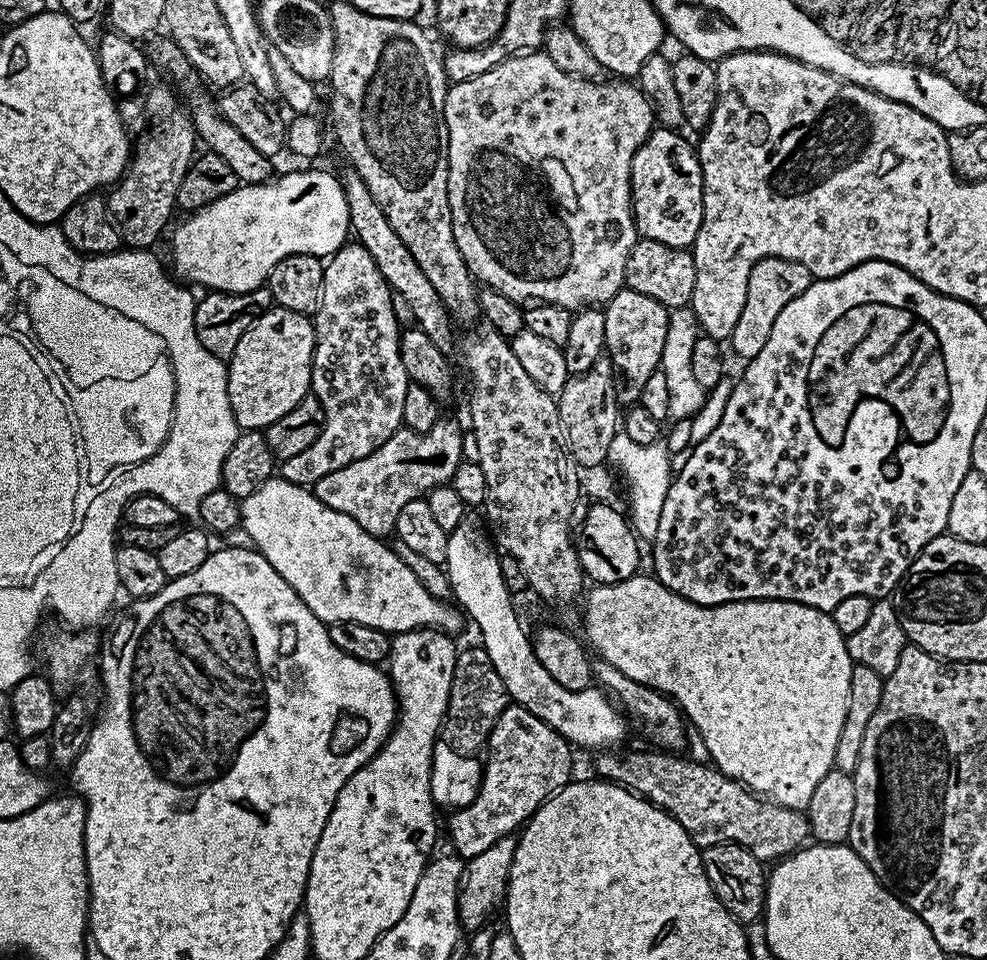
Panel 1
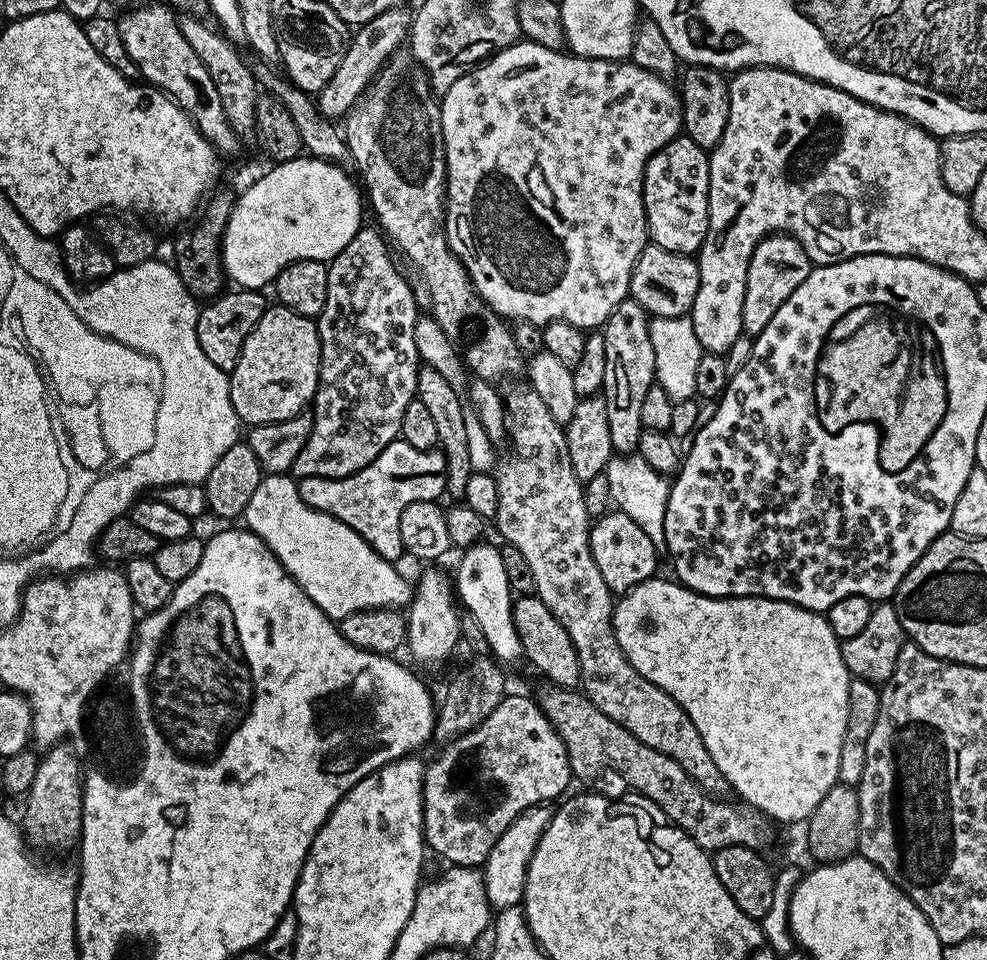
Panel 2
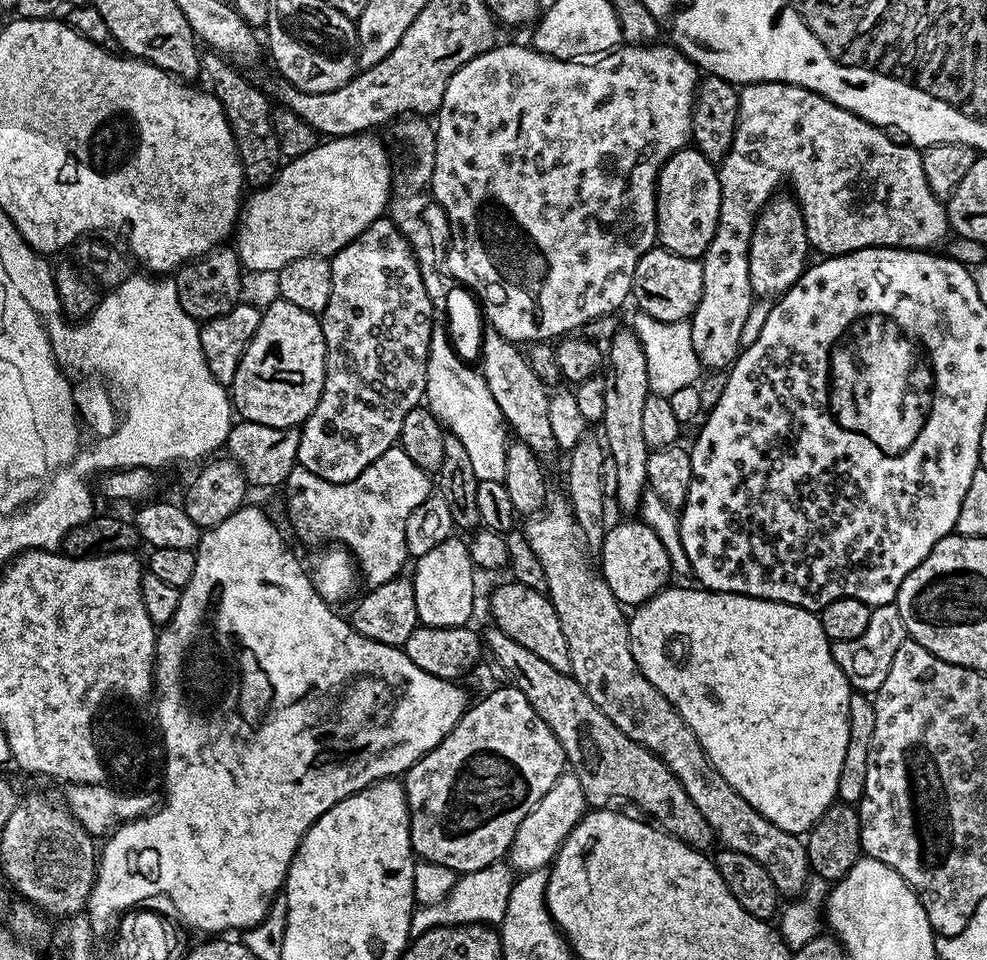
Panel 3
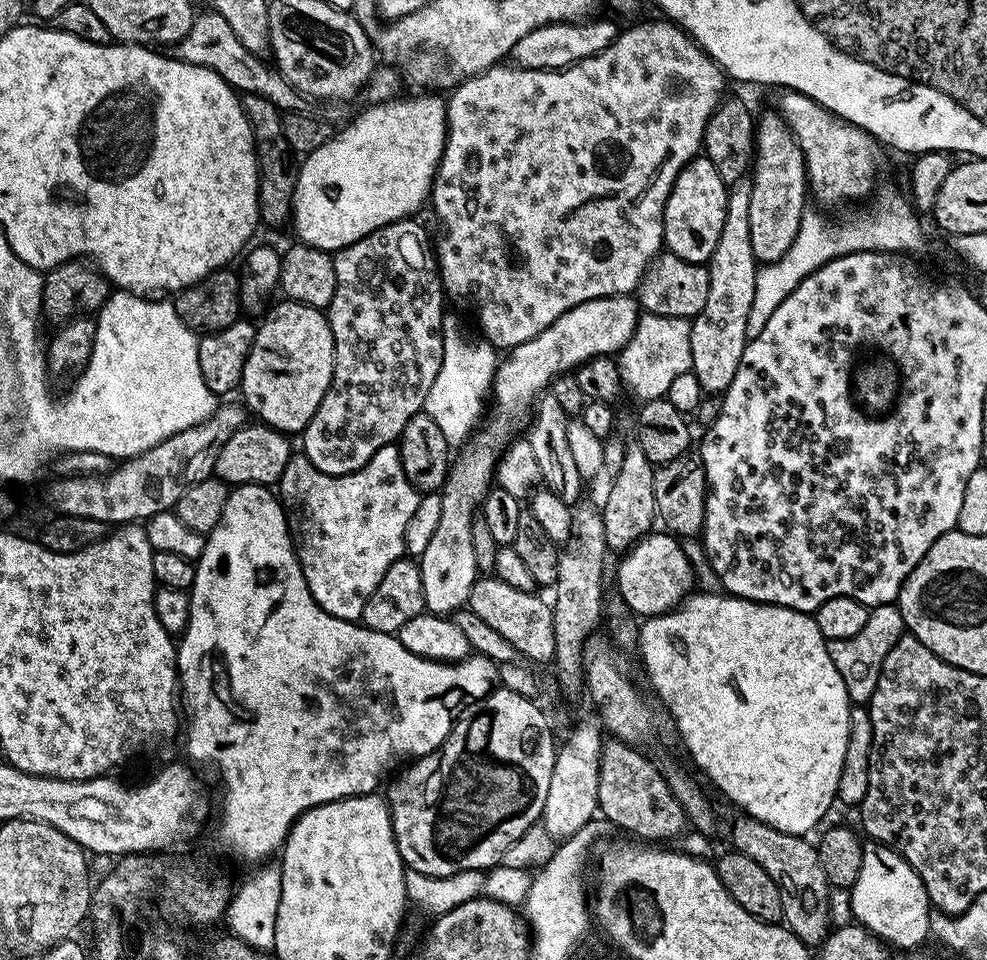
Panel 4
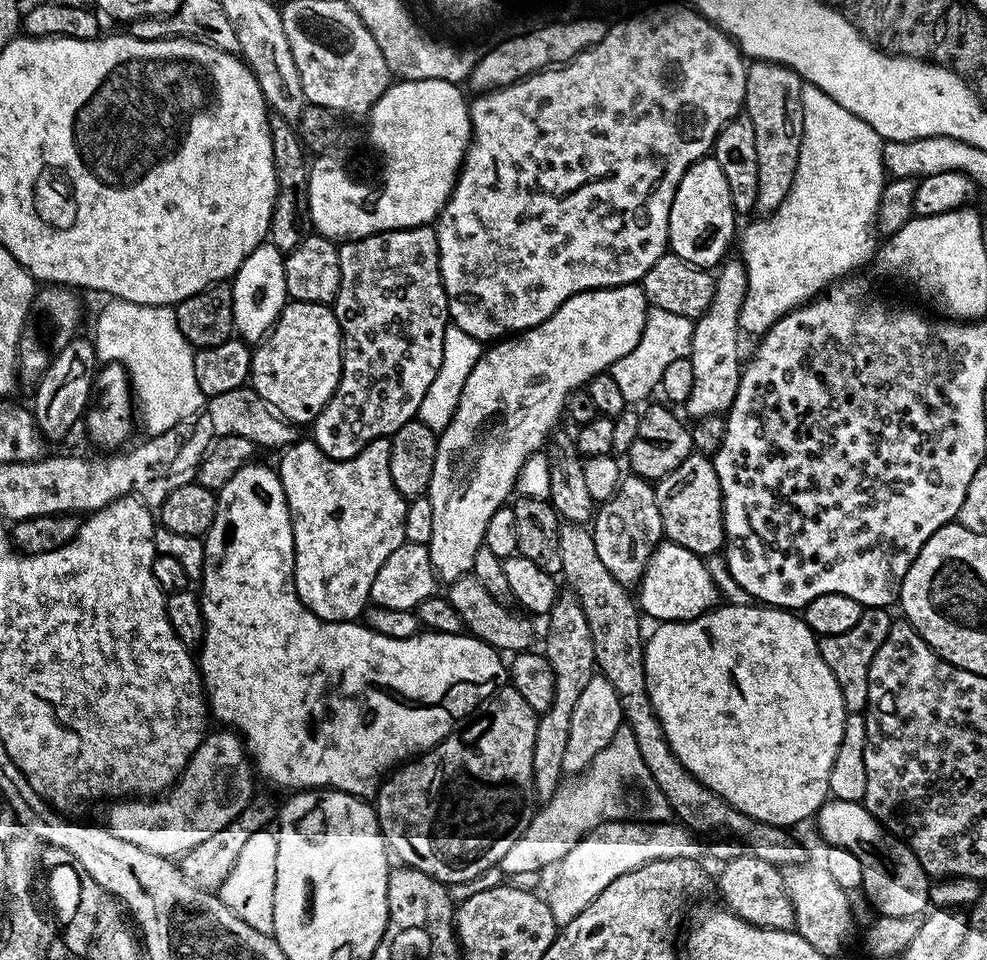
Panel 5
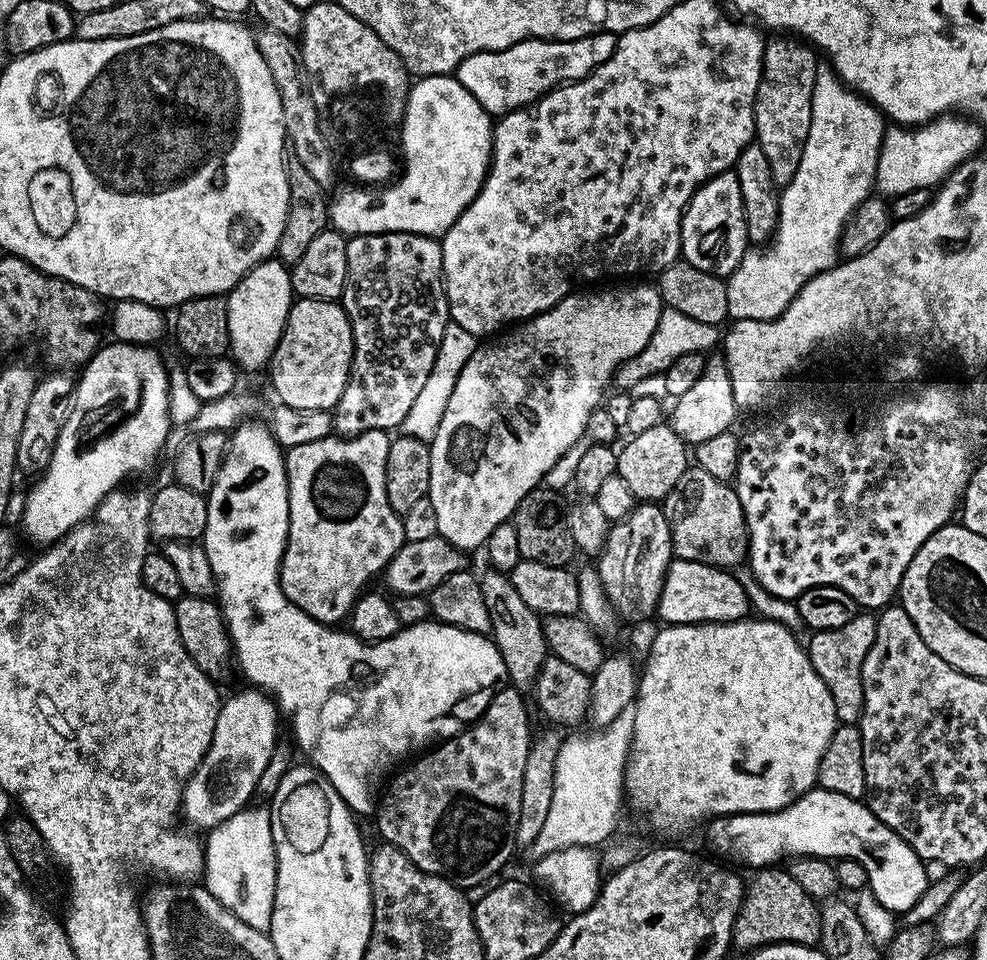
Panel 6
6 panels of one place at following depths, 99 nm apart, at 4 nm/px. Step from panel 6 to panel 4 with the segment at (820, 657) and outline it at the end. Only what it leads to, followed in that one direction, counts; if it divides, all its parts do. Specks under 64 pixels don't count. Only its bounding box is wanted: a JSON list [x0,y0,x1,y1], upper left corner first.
[828,603,906,706]

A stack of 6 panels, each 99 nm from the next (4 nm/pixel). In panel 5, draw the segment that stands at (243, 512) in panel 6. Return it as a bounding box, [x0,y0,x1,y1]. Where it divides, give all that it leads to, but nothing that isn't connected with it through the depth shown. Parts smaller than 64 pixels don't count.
[198,462,506,798]

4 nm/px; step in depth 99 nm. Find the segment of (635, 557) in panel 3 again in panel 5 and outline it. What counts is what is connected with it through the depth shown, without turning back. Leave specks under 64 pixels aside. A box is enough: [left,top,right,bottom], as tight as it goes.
[638,539,718,622]

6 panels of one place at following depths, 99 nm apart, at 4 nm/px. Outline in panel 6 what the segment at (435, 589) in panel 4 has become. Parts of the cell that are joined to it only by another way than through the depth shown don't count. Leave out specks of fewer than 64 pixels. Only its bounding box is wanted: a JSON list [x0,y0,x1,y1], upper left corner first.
[427,284,662,554]

